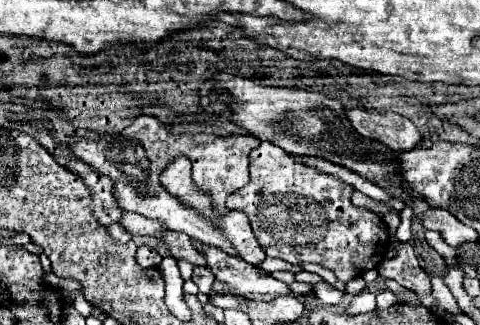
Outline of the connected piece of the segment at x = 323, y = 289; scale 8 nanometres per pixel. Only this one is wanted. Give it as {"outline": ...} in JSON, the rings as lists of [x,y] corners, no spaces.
{"outline":[[[320,282],[314,286],[314,294],[322,300],[322,304],[340,304],[342,298],[344,298],[344,292],[336,290],[334,286],[326,284],[326,282]]]}

